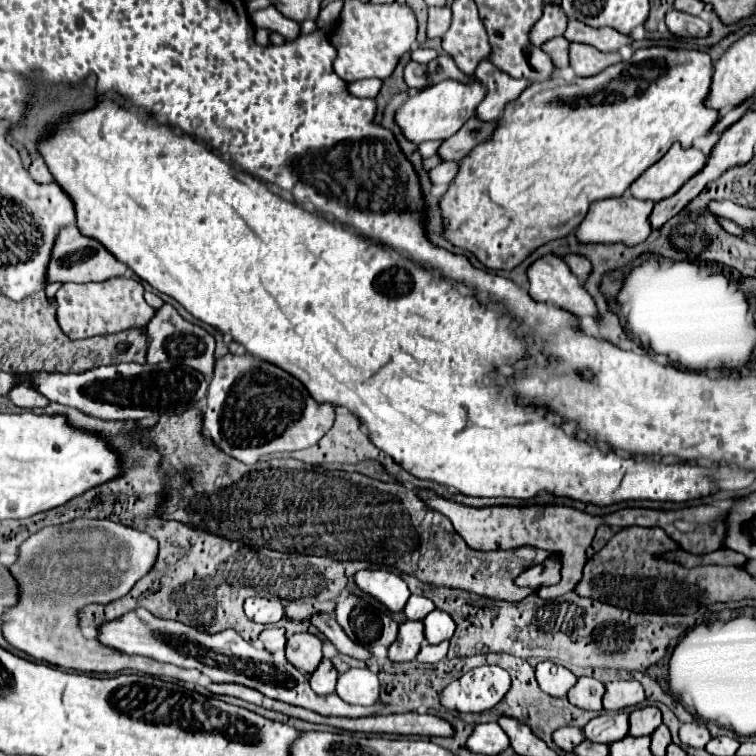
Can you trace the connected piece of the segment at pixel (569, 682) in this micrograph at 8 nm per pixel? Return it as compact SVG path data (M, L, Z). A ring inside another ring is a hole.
M540 662L536 666L536 680L546 694L554 698L562 698L568 694L568 690L576 684L578 678L564 666L552 662Z

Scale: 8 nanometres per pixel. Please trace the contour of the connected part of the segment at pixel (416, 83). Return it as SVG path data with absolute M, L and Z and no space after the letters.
M410 60L404 66L404 80L410 88L424 88L426 86L426 66Z

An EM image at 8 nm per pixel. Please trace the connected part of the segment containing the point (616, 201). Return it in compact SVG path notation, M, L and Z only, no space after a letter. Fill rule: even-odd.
M634 196L598 200L590 206L586 218L582 220L582 224L576 230L576 236L578 236L578 240L600 242L600 244L614 244L614 242L638 244L638 242L644 242L652 232L652 224L650 224L652 208L654 208L654 202L650 202L650 200L642 202Z

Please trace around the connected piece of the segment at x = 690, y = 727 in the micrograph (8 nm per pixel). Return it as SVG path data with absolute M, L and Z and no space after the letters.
M692 722L692 724L682 724L682 726L680 726L680 740L682 740L682 744L686 744L686 746L704 748L710 738L712 738L712 736L710 736L706 724L702 724L702 722Z

